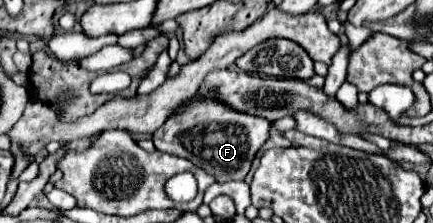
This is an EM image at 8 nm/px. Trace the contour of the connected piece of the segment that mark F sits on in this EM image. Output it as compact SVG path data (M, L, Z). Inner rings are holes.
M201 101L201 105L191 103L181 113L175 113L175 117L169 117L165 125L153 133L153 143L159 151L183 157L213 175L217 183L225 183L245 179L255 153L269 139L269 131L271 121L233 113L233 109L217 105L217 101Z

